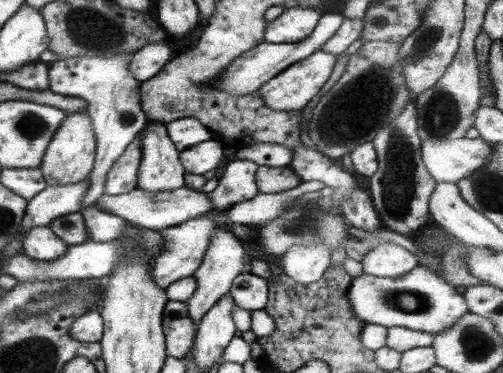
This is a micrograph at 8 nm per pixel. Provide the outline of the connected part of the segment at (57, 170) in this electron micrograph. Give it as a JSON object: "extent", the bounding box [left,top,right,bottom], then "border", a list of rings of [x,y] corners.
{"extent":[39,112,96,186],"border":[[[74,112],[67,114],[61,122],[60,128],[44,152],[39,168],[42,170],[42,175],[48,186],[58,186],[58,183],[77,184],[89,179],[95,162],[95,155],[96,137],[91,118],[87,112]]]}

